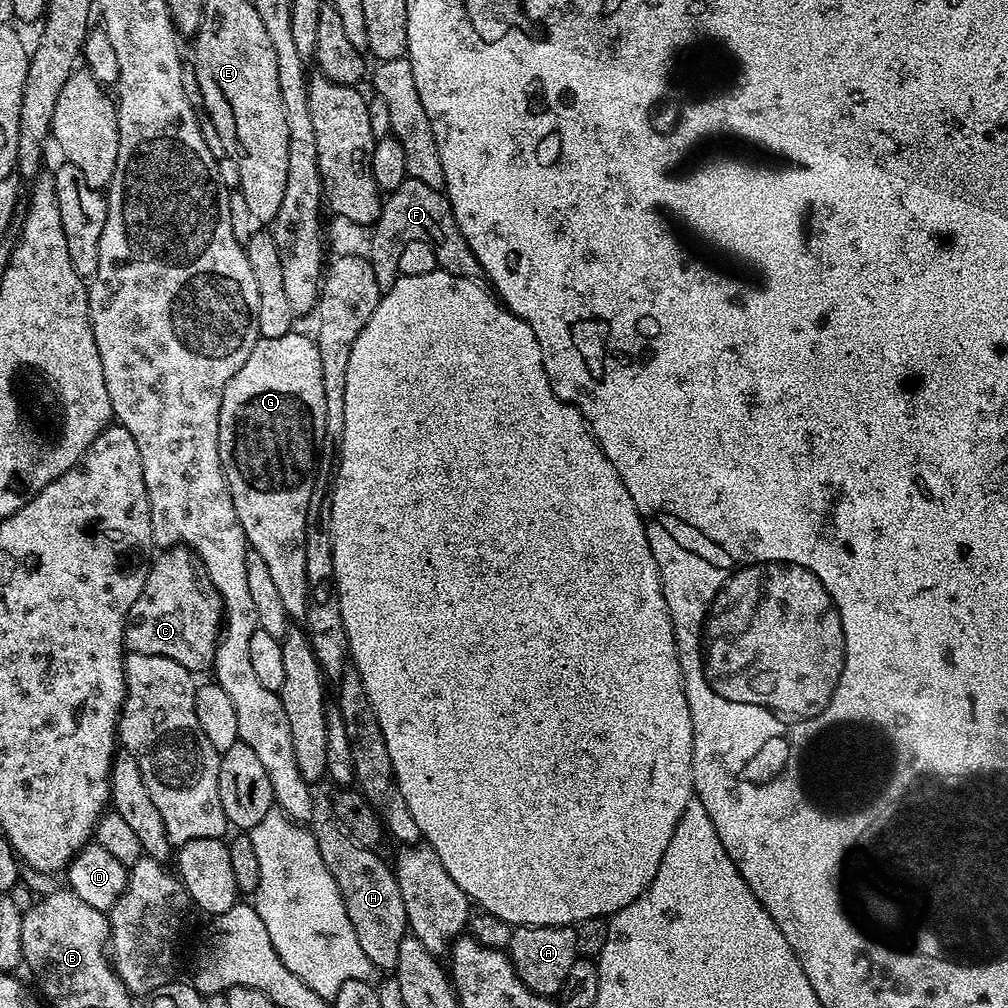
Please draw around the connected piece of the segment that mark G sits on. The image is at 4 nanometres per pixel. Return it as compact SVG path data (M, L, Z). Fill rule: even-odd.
M293 330L282 334L282 338L266 338L261 336L257 340L254 350L250 350L250 358L242 362L242 370L226 382L222 394L222 406L218 410L218 458L224 471L224 477L230 490L230 498L234 502L234 514L238 514L238 522L248 539L251 551L256 552L266 562L274 586L286 606L286 614L296 622L304 622L308 619L308 583L306 582L306 526L308 525L308 507L310 506L310 494L314 490L318 479L316 463L320 460L320 447L328 436L326 430L326 389L322 386L322 358L320 347L311 335L303 336L299 330Z

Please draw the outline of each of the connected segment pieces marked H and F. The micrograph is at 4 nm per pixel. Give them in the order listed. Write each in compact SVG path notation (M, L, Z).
M329 822L315 829L318 842L318 854L322 854L322 862L326 862L326 870L338 882L342 898L346 902L346 914L350 914L350 926L354 926L354 934L358 934L358 946L370 958L373 969L395 969L398 962L398 946L402 946L402 938L409 935L406 906L402 902L402 890L398 890L395 871L379 855L379 851L364 848L357 840L353 840L339 824Z
M414 179L403 180L393 192L387 193L380 209L380 216L371 225L372 241L368 261L374 266L374 278L382 290L390 289L402 275L400 259L404 256L404 247L411 240L420 244L429 244L441 269L462 278L477 279L481 275L478 258L474 258L474 250L470 250L470 242L462 234L458 222L452 213L447 195L434 186L426 186L426 182Z

